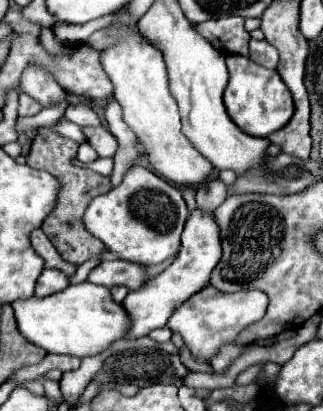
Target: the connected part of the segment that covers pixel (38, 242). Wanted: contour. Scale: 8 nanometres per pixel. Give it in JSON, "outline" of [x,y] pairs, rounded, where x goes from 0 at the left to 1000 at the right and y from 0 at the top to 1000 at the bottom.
{"outline":[[[105,557],[99,562],[99,572],[93,572],[93,586],[99,586],[99,601],[105,601],[105,611],[142,635],[142,650],[161,650],[161,655],[180,655],[180,659],[192,659],[198,669],[229,669],[229,659],[235,659],[235,650],[223,645],[223,640],[204,640],[186,620],[180,620],[180,611],[173,611],[173,601],[155,591],[155,582],[136,572],[136,562],[130,557]]]}

